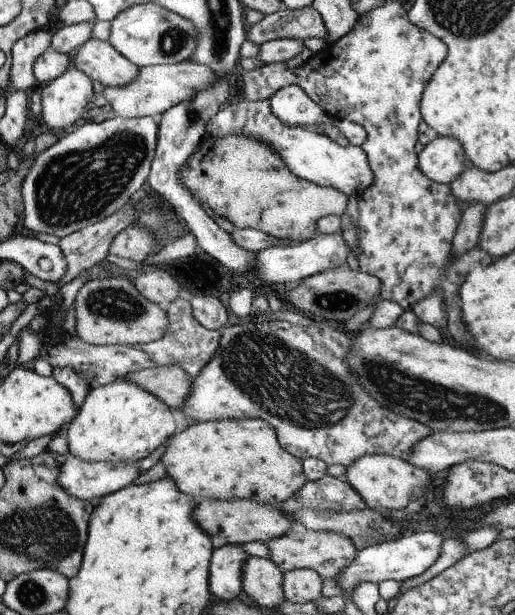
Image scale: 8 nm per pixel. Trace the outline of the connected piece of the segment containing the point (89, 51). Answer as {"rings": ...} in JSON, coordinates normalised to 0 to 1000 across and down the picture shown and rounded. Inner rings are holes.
{"rings":[[[183,60],[150,78],[140,98],[148,109],[204,141],[239,141],[264,130],[272,114],[214,68]]]}

